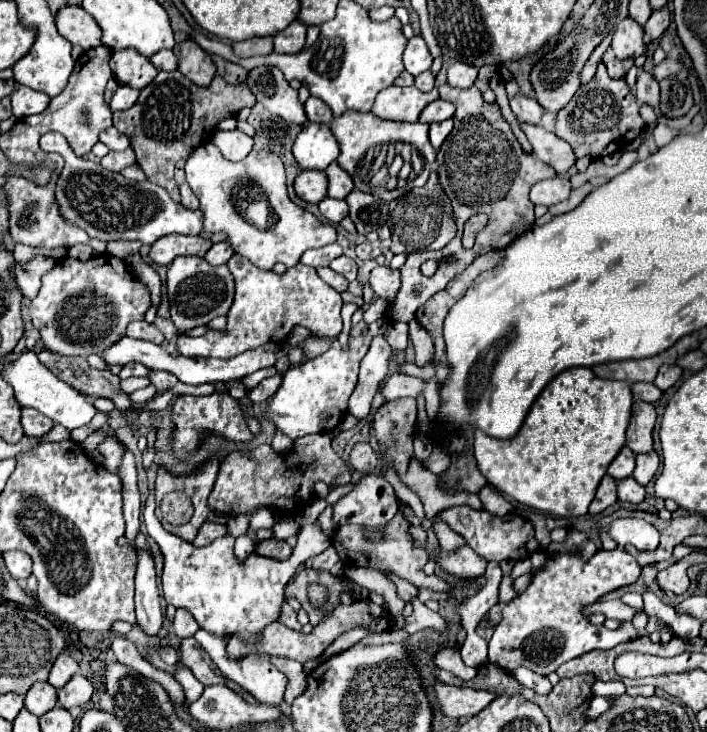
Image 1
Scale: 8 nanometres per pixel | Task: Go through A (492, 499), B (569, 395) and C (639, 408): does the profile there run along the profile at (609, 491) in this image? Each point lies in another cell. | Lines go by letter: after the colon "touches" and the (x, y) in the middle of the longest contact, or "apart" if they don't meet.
A: apart
B: touches (595, 492)
C: apart

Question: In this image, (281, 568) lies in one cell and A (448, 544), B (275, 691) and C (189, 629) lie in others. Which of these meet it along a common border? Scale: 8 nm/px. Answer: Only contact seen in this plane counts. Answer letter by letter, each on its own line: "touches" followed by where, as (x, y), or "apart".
A: apart
B: touches (213, 634)
C: touches (190, 614)

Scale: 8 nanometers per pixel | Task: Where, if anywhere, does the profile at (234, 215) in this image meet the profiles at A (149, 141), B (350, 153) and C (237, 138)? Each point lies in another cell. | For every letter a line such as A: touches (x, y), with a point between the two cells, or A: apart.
A: touches (194, 150)
B: apart
C: touches (226, 157)

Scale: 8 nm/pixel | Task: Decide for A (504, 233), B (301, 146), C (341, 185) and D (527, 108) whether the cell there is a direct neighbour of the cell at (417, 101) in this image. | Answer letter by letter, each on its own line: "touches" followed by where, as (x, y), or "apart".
A: touches (438, 89)
B: apart
C: apart
D: apart

